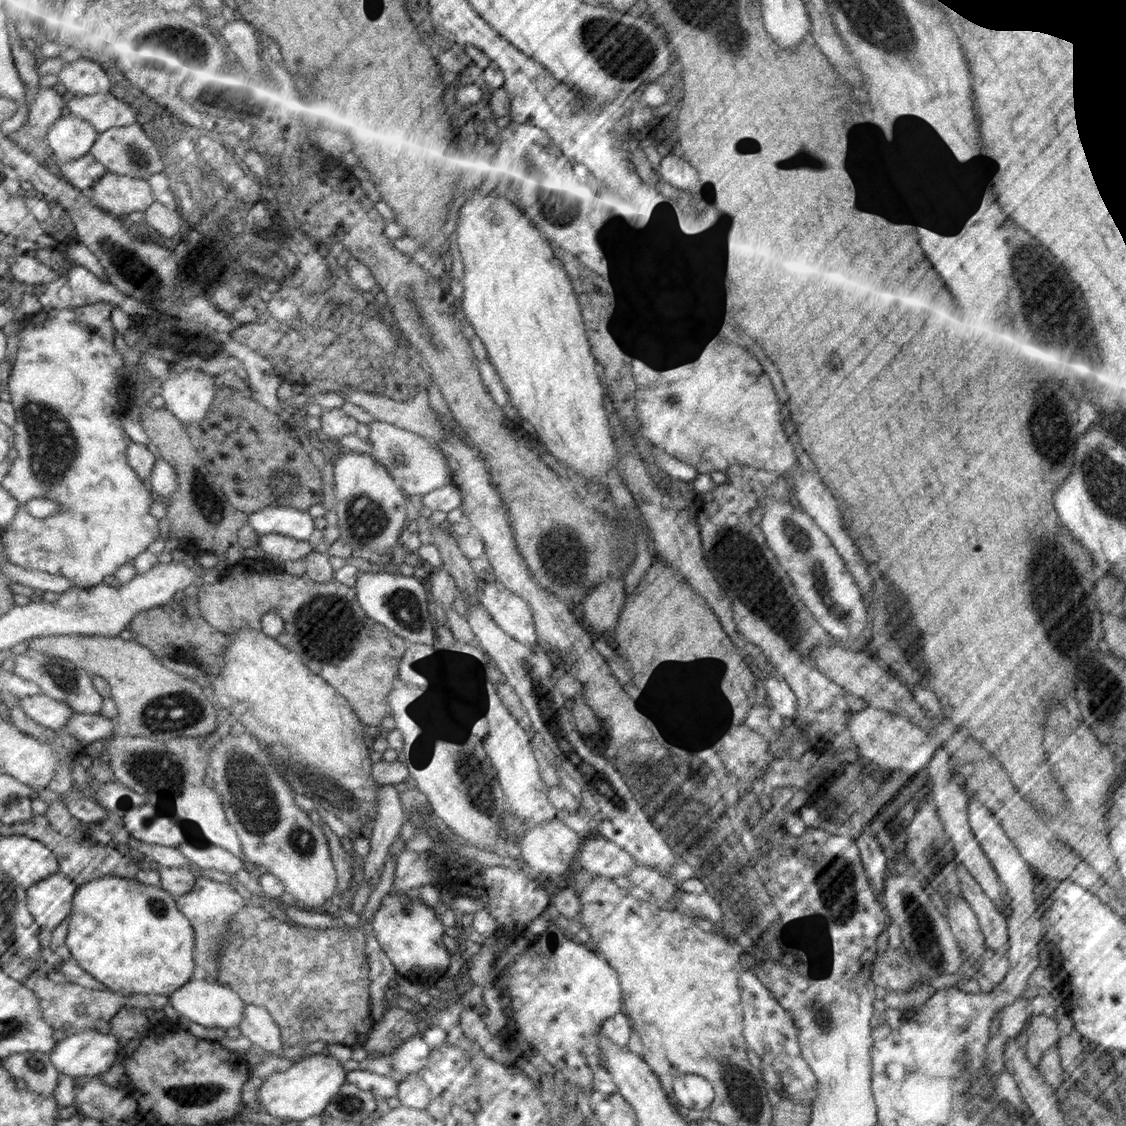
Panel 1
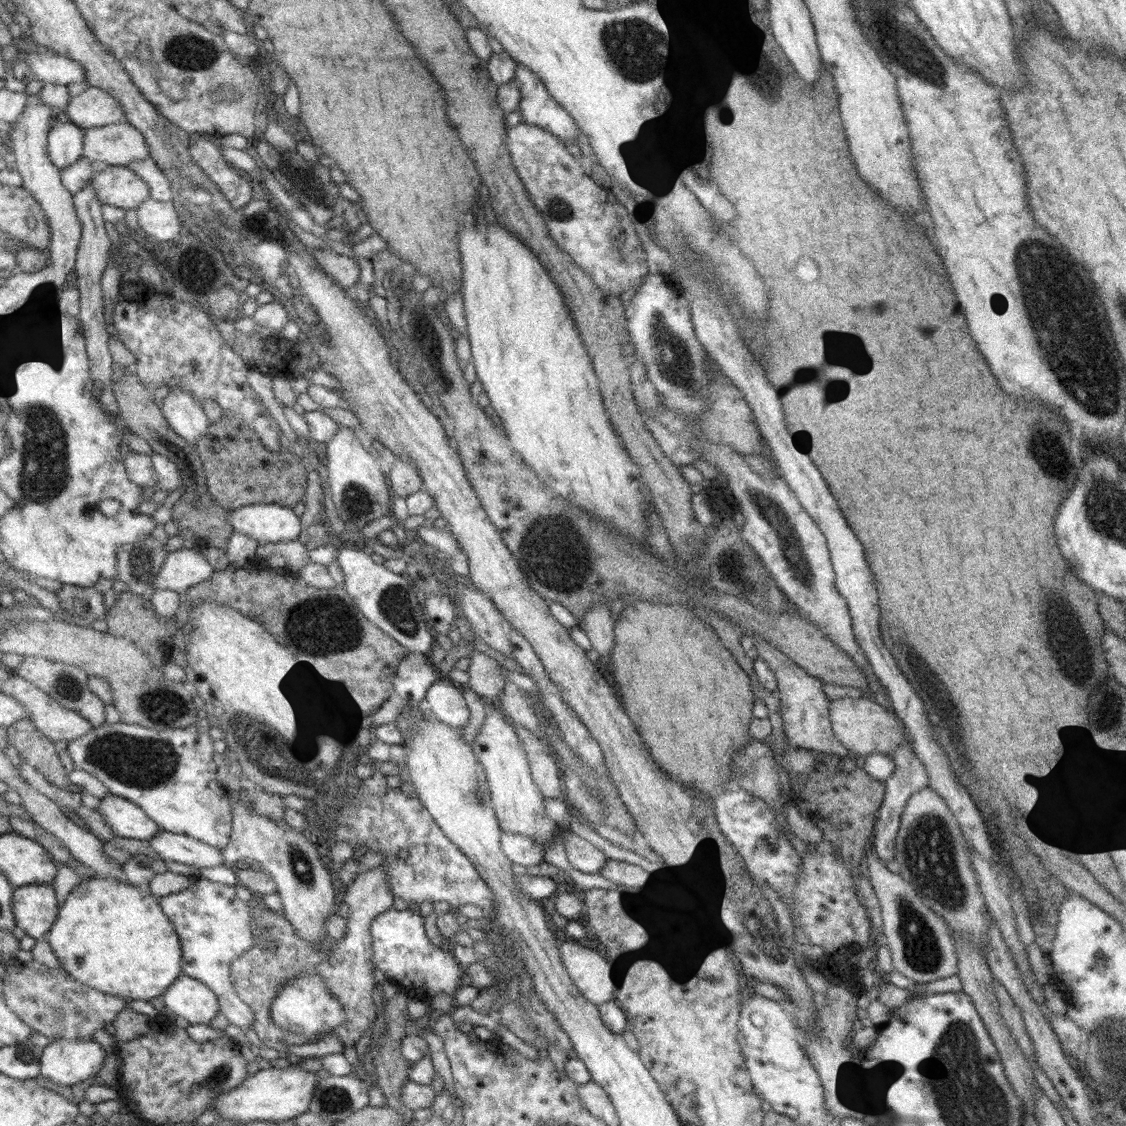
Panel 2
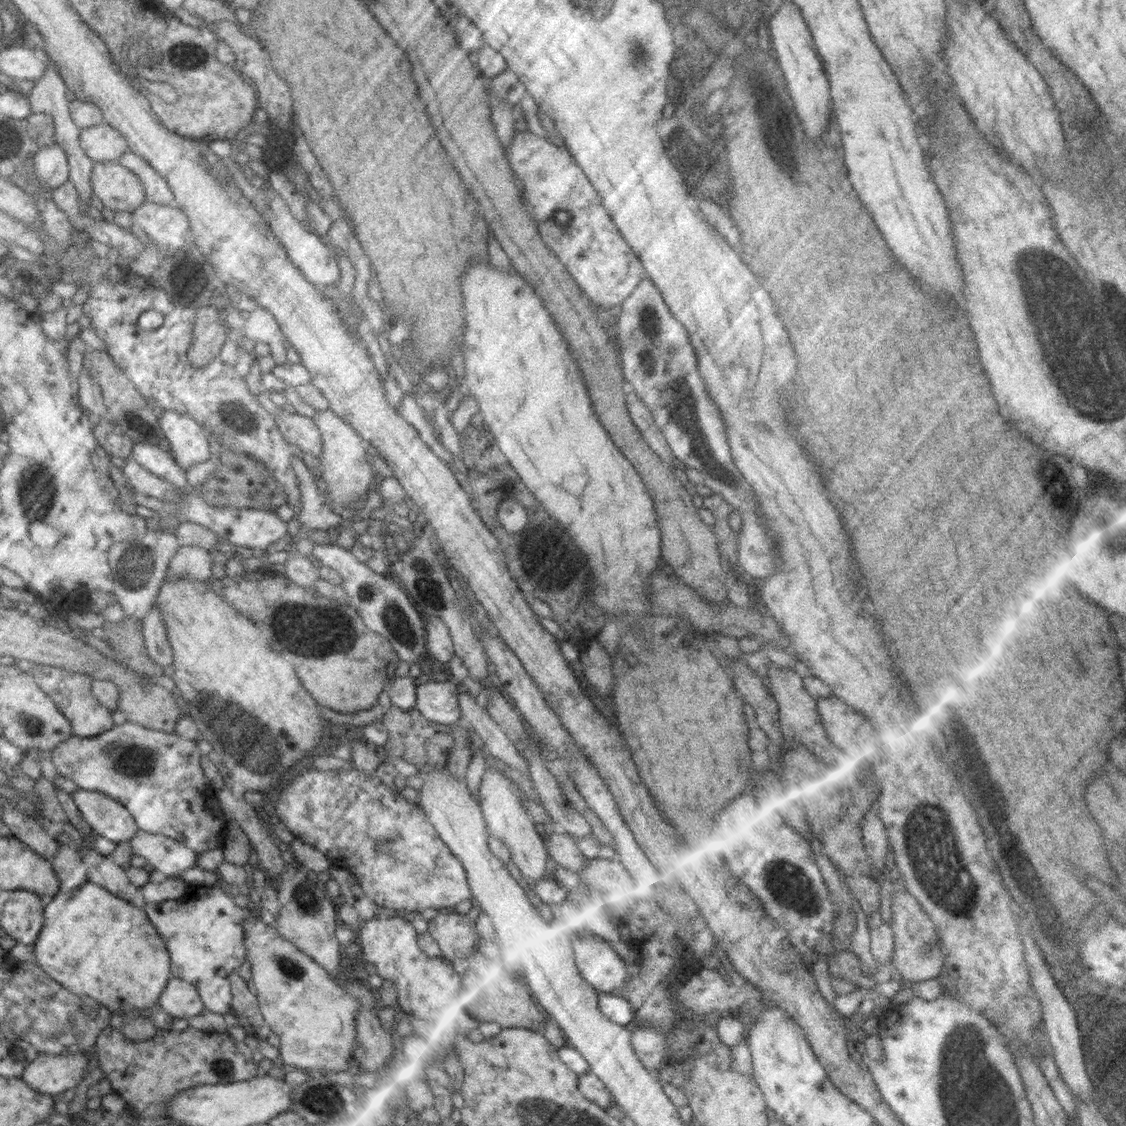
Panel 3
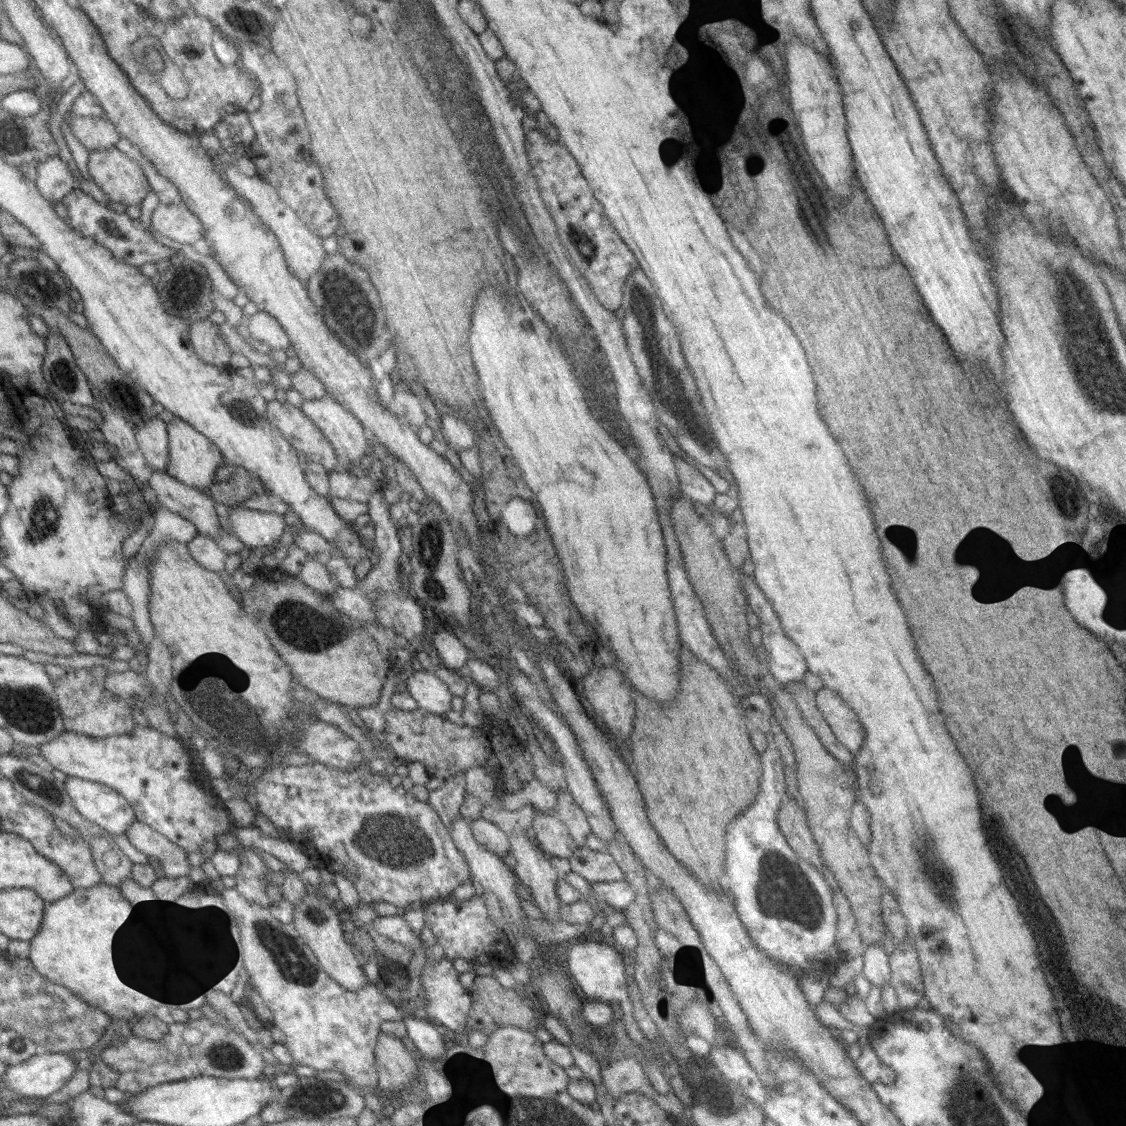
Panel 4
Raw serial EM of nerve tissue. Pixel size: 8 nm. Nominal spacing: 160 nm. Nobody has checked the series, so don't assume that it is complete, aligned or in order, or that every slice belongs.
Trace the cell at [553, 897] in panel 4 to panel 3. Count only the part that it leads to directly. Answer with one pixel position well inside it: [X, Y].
[505, 816]

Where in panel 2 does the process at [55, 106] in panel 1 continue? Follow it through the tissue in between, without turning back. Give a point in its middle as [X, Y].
[41, 179]

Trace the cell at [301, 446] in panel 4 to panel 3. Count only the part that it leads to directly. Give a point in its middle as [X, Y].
[299, 432]

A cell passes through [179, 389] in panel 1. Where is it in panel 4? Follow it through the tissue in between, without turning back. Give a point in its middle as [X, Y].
[192, 458]

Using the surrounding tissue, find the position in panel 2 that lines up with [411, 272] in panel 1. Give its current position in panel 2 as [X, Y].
[404, 270]

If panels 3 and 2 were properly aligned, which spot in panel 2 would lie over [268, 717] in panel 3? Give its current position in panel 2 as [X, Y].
[273, 713]

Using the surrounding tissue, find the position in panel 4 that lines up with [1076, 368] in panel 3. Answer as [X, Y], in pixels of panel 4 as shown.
[1081, 364]

